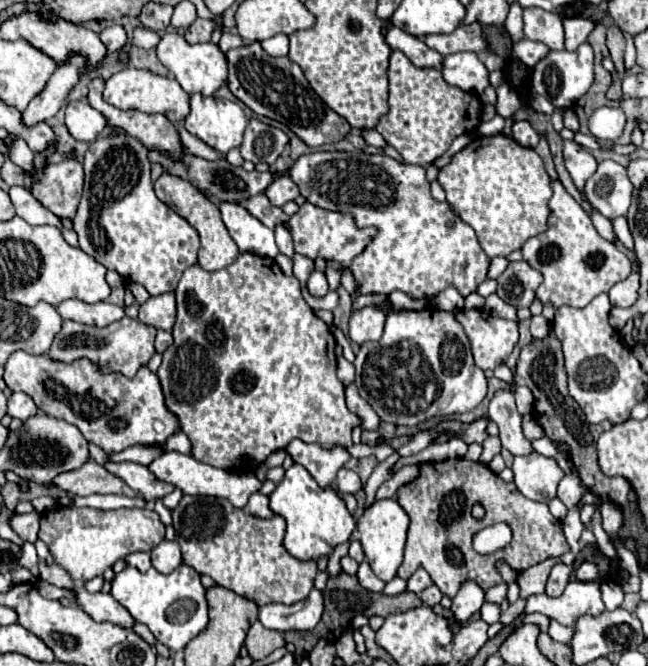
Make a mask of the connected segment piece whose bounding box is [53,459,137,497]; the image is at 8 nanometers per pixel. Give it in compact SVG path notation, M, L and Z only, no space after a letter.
M89 459L89 463L83 463L77 471L65 471L53 479L53 485L65 493L73 495L93 495L93 493L113 493L113 495L127 495L135 497L137 491L133 491L127 483L123 483L119 477L111 475L103 465Z

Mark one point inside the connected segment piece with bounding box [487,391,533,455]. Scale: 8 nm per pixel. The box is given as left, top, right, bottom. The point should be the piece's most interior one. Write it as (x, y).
(502, 410)

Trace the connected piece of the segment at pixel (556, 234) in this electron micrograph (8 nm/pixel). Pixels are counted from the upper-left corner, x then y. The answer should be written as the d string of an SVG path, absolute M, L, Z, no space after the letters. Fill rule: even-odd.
M551 179L553 197L549 199L549 223L547 231L541 235L535 235L523 245L523 261L527 261L535 271L543 275L543 283L537 289L537 299L547 305L551 303L555 309L569 305L569 307L585 307L593 297L599 293L607 293L617 281L623 281L631 273L631 261L625 253L621 253L613 243L605 241L593 227L591 217L579 207L579 203L565 191L559 179Z

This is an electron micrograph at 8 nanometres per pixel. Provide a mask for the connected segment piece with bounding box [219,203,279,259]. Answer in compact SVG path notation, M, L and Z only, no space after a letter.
M223 203L219 205L219 211L239 251L271 259L279 255L273 231L265 227L259 219L255 219L245 207L241 207L239 203Z

